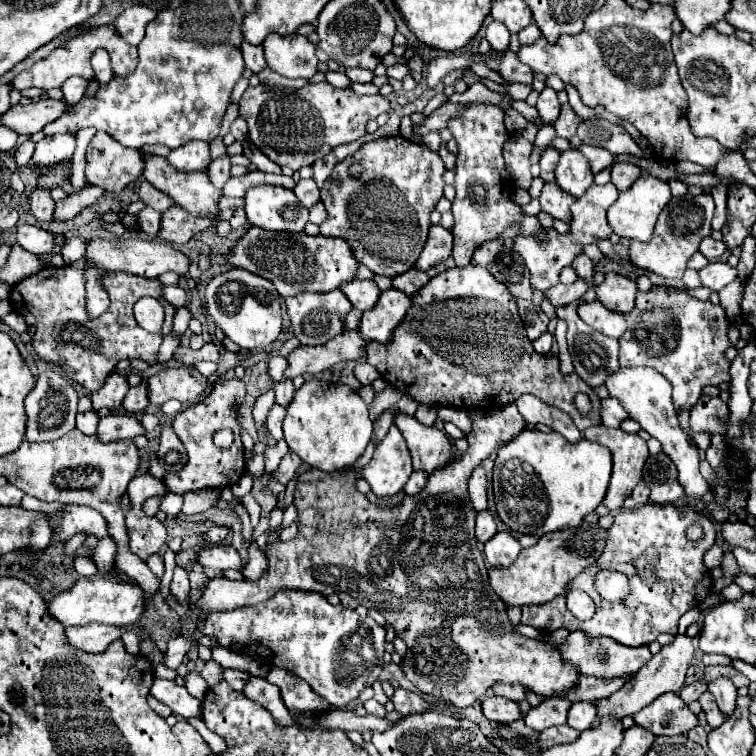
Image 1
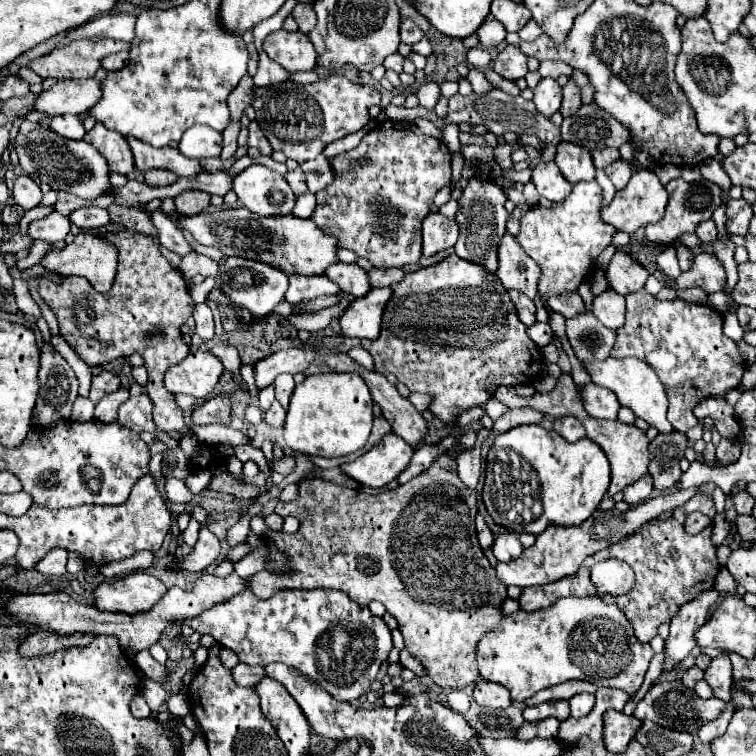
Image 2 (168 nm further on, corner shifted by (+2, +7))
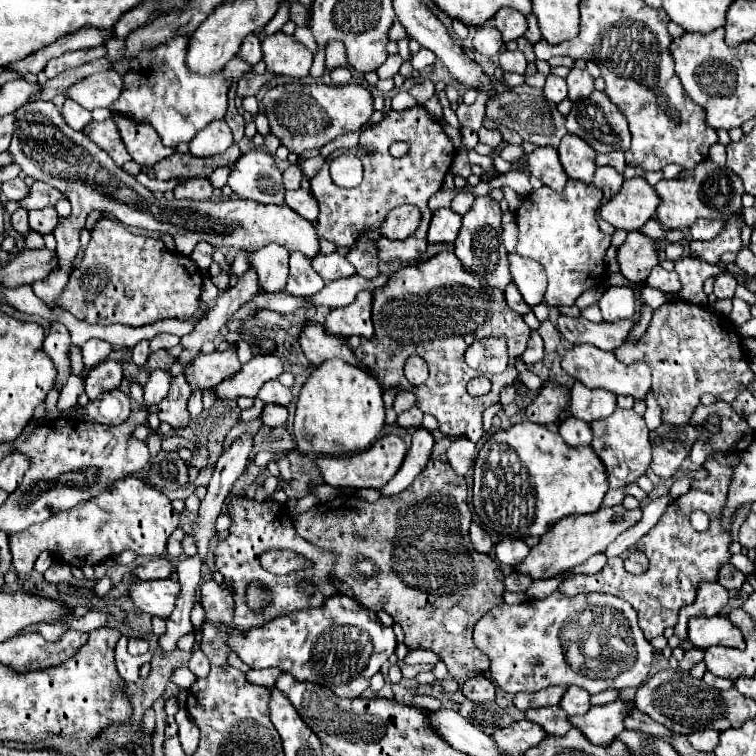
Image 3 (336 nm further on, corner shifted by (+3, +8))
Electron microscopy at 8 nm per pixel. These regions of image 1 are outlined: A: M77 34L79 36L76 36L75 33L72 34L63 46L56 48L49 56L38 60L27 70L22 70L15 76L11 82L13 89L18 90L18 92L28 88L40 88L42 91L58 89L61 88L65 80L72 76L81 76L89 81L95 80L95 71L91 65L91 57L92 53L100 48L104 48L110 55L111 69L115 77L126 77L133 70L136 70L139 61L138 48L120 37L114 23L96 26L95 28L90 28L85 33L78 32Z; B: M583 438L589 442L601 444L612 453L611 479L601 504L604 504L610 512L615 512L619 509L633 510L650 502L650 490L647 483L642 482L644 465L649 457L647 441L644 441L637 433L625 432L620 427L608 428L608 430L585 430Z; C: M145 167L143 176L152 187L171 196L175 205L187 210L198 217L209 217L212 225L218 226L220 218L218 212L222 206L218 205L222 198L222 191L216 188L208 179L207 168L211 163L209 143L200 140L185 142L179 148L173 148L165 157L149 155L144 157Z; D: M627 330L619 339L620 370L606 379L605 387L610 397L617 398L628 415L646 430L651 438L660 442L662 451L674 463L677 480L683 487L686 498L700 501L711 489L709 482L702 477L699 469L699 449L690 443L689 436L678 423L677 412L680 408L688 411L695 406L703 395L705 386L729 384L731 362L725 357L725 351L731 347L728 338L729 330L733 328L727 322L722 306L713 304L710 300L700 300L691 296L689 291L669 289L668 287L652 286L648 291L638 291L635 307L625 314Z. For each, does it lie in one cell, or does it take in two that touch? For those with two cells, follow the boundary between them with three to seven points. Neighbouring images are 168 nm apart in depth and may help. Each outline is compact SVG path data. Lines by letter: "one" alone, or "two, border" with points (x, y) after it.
A: one
B: two, border (641, 482), (625, 498), (622, 504), (623, 508)
C: two, border (165, 157), (164, 159), (169, 164), (180, 171), (206, 171)
D: two, border (620, 367), (648, 366), (655, 369), (671, 386), (671, 400), (677, 410)

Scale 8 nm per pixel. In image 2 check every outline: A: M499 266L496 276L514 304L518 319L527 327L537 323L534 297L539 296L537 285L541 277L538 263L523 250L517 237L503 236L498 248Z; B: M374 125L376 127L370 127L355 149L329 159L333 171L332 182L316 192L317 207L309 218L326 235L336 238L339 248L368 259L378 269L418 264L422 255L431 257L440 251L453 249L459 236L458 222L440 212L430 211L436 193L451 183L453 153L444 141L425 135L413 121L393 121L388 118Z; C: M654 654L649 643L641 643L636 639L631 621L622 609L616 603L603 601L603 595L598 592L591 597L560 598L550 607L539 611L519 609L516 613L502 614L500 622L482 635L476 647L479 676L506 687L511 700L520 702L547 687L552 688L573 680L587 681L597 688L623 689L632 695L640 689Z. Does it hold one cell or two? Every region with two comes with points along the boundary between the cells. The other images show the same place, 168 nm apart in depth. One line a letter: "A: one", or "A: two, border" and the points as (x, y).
A: two, border (508, 290), (515, 288), (533, 300)
B: two, border (430, 211), (422, 220), (420, 227), (422, 233), (421, 252), (423, 254)
C: one

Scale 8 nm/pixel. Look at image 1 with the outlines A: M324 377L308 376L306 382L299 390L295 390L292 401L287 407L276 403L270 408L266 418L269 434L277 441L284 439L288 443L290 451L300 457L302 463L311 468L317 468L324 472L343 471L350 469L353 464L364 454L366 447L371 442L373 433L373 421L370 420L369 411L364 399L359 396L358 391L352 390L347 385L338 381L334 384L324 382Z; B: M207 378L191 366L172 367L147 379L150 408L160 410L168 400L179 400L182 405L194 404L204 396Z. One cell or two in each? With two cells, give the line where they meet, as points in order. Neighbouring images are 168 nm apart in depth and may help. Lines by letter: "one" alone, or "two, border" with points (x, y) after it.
A: two, border (287, 407), (282, 420), (283, 438)
B: one

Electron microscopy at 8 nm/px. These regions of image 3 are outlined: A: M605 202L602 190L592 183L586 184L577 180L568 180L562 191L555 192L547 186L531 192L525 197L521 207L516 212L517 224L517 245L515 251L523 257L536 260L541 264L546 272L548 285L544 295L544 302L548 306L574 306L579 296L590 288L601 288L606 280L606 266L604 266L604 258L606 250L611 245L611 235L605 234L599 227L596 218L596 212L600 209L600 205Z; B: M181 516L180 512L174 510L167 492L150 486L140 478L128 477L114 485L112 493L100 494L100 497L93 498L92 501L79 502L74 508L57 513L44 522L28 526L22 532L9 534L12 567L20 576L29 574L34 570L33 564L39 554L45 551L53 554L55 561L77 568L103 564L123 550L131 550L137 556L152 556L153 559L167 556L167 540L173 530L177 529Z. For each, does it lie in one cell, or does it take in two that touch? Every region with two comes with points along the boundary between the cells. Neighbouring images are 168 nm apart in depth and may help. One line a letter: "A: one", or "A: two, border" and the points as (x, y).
A: one
B: one

